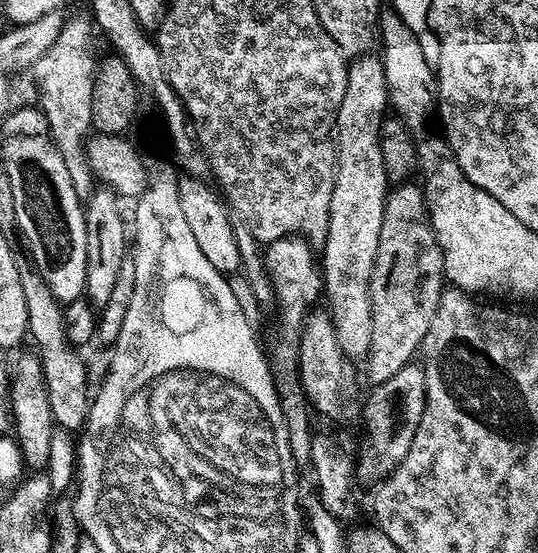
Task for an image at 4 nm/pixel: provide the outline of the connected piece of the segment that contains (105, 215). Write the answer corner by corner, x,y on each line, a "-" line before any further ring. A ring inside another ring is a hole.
100,187
93,192
84,205
86,223
86,279
84,293
97,310
110,303
110,295
122,271
122,263
130,257
130,233
124,230
124,217
120,214
121,202
117,194
107,187

